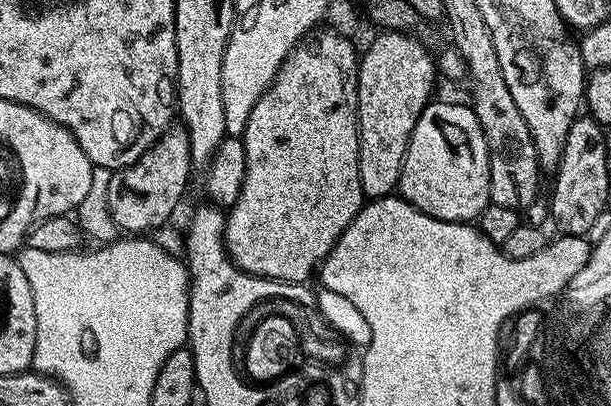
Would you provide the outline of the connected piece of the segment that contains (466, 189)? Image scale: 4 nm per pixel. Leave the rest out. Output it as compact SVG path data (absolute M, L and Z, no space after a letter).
M434 99L426 106L420 119L416 119L416 127L410 136L397 192L409 205L414 205L429 217L435 217L441 221L477 222L478 216L490 204L488 143L484 139L484 131L469 104L457 105L454 101Z

